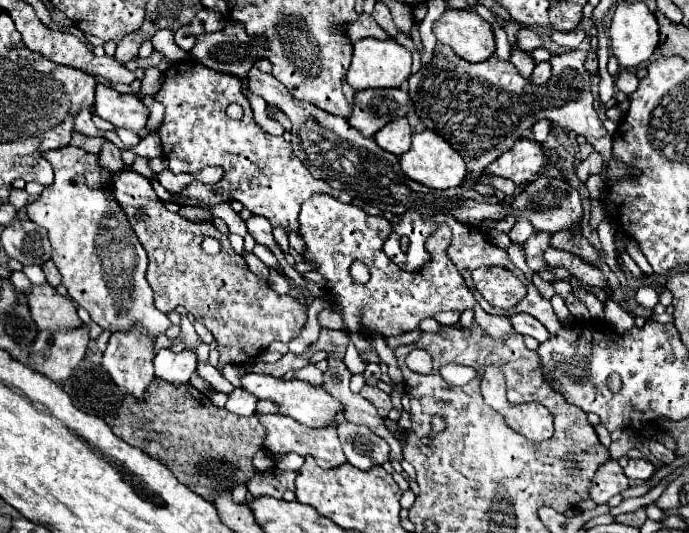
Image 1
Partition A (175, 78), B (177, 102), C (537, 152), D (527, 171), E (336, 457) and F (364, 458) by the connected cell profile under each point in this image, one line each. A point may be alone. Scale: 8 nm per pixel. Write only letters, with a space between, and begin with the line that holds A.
A B
C D
E
F

